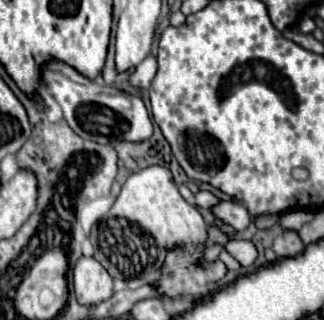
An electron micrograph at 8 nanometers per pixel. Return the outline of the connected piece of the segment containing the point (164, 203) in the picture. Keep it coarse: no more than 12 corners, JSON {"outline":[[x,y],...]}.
{"outline":[[170,169],[132,173],[100,223],[112,277],[158,271],[208,225]]}

